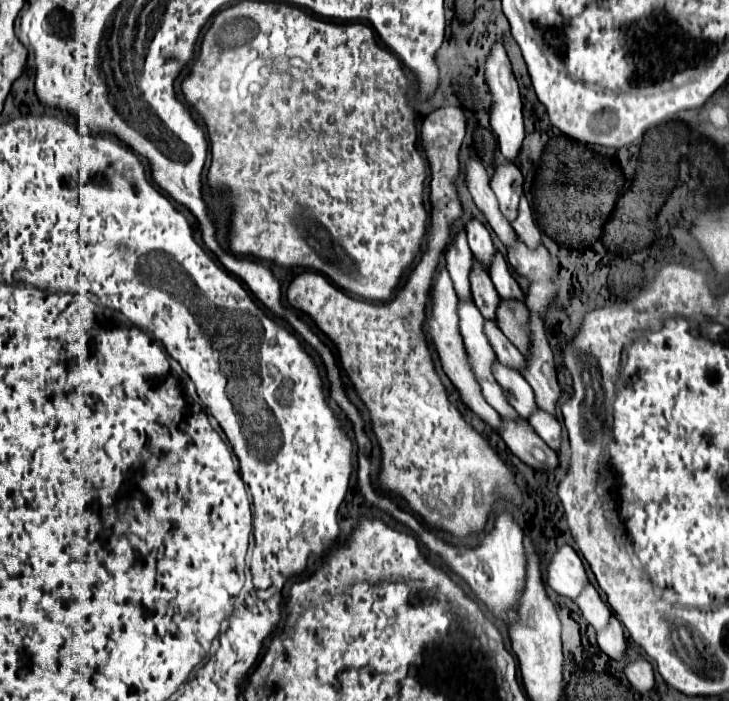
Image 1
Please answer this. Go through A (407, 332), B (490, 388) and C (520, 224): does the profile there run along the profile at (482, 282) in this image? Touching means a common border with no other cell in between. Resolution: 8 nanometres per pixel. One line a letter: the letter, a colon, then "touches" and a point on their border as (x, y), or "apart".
A: apart
B: touches (478, 309)
C: apart

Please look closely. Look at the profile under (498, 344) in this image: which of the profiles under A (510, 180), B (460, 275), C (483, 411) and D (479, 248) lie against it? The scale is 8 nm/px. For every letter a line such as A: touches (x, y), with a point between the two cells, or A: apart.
A: apart
B: apart
C: apart
D: apart

